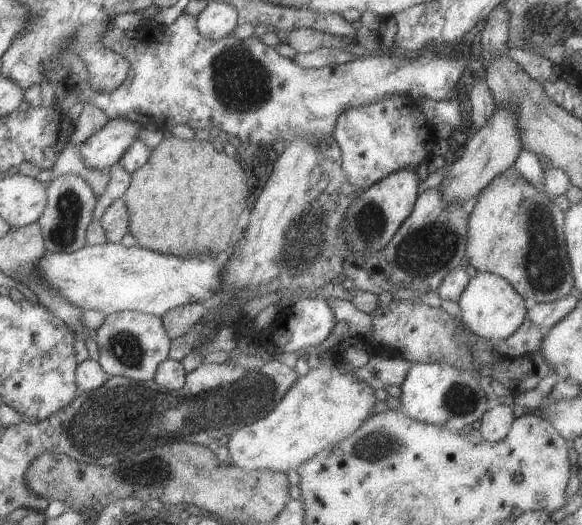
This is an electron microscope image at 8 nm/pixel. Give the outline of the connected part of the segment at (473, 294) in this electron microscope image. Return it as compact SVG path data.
M480 272L470 279L457 303L461 308L463 326L491 342L494 339L504 340L512 336L527 319L526 312L529 305L529 302L526 302L506 279L494 273Z

